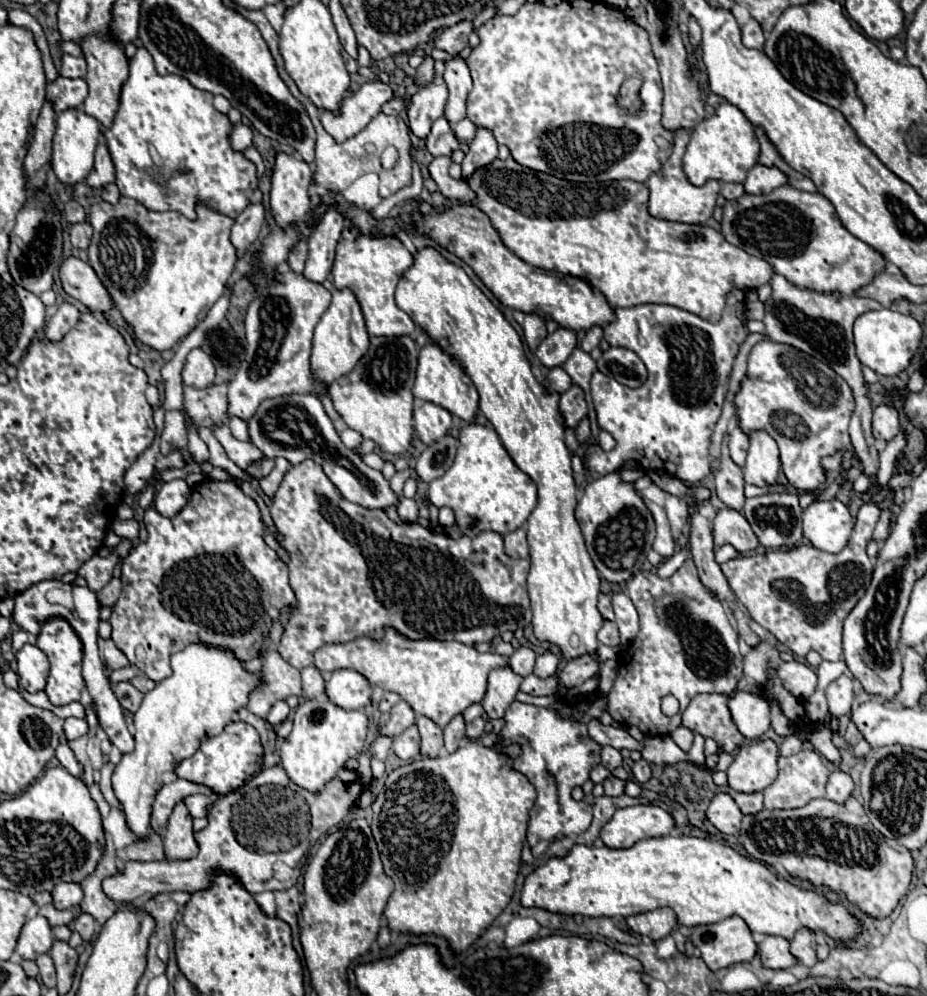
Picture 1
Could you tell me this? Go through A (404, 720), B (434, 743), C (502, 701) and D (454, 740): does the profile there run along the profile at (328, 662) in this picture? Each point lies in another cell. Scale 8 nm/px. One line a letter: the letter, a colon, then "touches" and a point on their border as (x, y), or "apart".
A: touches (409, 705)
B: touches (431, 719)
C: touches (487, 680)
D: touches (452, 718)

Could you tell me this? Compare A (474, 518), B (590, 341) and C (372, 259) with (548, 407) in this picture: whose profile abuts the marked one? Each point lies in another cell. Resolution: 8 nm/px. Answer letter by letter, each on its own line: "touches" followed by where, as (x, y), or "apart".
A: touches (520, 470)
B: apart
C: touches (395, 298)

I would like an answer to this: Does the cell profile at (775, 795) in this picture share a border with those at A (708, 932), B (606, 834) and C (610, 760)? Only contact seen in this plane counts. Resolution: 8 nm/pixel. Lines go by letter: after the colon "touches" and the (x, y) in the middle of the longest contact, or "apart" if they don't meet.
A: apart
B: apart
C: apart

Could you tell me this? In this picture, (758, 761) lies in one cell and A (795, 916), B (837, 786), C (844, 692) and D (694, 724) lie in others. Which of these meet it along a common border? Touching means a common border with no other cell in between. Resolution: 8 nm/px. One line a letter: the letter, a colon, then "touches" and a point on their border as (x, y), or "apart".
A: apart
B: apart
C: apart
D: touches (738, 747)

